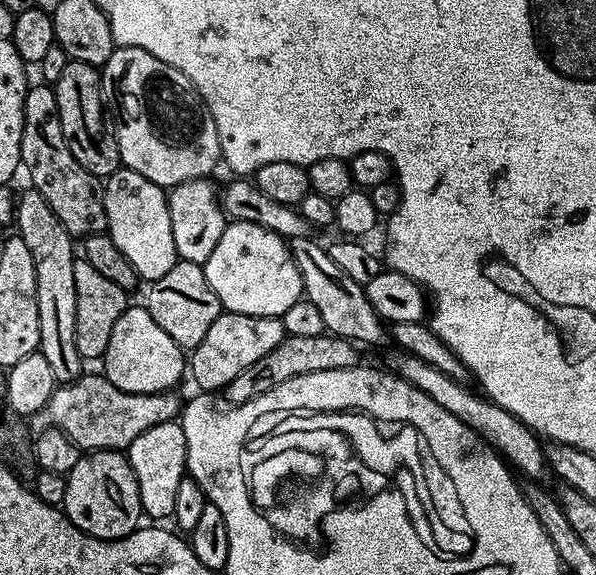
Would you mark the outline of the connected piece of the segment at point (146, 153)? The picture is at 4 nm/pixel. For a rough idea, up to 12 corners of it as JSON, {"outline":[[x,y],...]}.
{"outline":[[116,46],[101,86],[122,166],[164,189],[220,166],[185,73]]}

